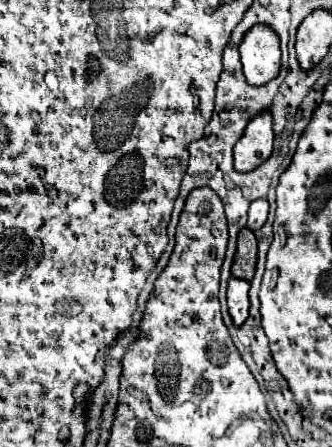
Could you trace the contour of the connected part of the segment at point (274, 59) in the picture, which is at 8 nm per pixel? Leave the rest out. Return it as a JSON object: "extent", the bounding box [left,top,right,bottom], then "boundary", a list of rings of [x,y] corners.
{"extent":[240,25,280,85],"boundary":[[[256,25],[240,43],[240,57],[246,81],[264,85],[278,75],[280,69],[280,37],[268,25]]]}

